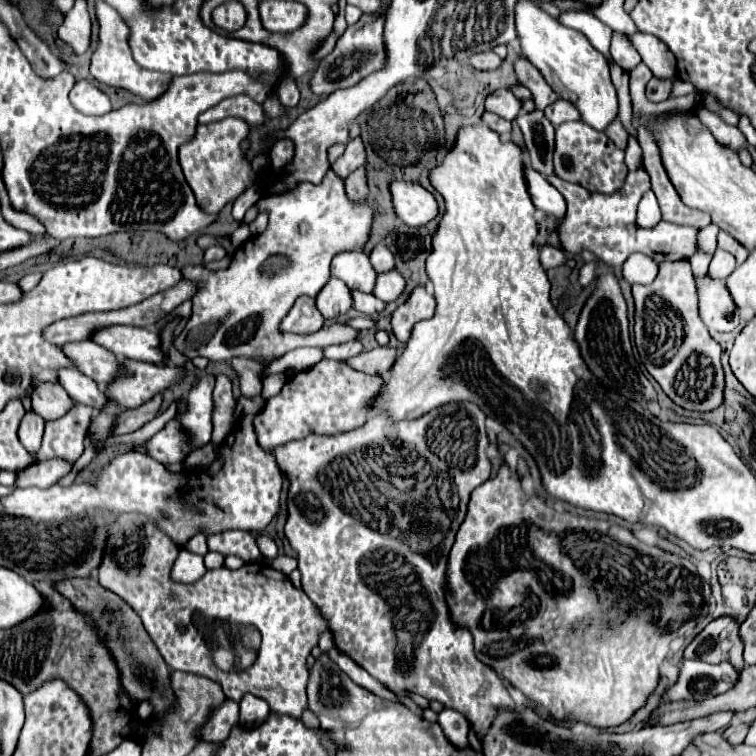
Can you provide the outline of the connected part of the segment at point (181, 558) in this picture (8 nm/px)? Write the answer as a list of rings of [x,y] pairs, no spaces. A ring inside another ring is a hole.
[[[180,550],[178,554],[178,560],[172,568],[172,580],[176,582],[194,582],[194,580],[200,580],[204,576],[204,560],[202,556],[198,554],[192,554],[188,550]]]

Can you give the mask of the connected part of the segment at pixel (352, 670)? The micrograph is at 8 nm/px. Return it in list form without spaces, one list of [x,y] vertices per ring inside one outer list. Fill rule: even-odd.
[[[332,648],[328,654],[332,654],[332,660],[334,660],[334,662],[352,678],[352,682],[356,682],[358,686],[370,690],[370,692],[376,694],[378,698],[386,698],[386,700],[390,700],[390,702],[400,702],[394,692],[390,692],[382,682],[378,682],[376,678],[372,678],[364,668],[356,666],[356,662],[352,662],[350,658],[344,658],[344,654],[340,654],[340,650],[334,650],[334,648]]]

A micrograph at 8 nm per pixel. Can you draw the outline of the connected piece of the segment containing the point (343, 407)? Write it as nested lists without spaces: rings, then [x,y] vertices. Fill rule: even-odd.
[[[322,360],[306,372],[298,372],[286,380],[280,394],[272,396],[264,410],[254,416],[254,430],[258,444],[272,450],[290,440],[300,440],[310,434],[336,436],[366,424],[372,414],[374,402],[380,396],[384,380],[354,370],[346,362]]]

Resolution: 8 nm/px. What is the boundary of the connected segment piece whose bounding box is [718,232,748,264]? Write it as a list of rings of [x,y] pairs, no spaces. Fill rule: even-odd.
[[[720,232],[720,234],[718,234],[718,248],[730,252],[730,254],[736,258],[738,264],[742,264],[744,258],[748,258],[748,252],[744,250],[744,246],[740,246],[740,242],[736,242],[736,240],[734,240],[730,234],[726,234],[726,232]]]

